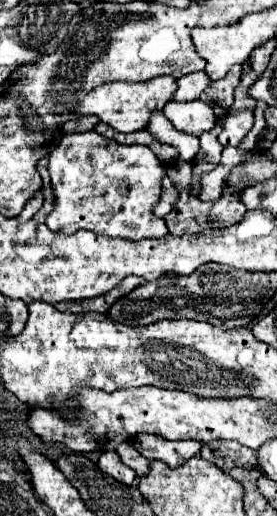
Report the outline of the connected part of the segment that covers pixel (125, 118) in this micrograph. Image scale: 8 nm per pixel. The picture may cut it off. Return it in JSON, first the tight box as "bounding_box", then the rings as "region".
{"bounding_box":[75,75,177,133],"region":[[[165,75],[145,83],[121,83],[121,81],[105,83],[95,91],[91,91],[89,95],[85,95],[83,103],[79,103],[75,111],[81,115],[97,115],[103,123],[111,125],[119,133],[135,133],[135,131],[147,129],[147,123],[153,111],[163,111],[165,103],[173,99],[175,87],[177,87],[177,81]]]}

